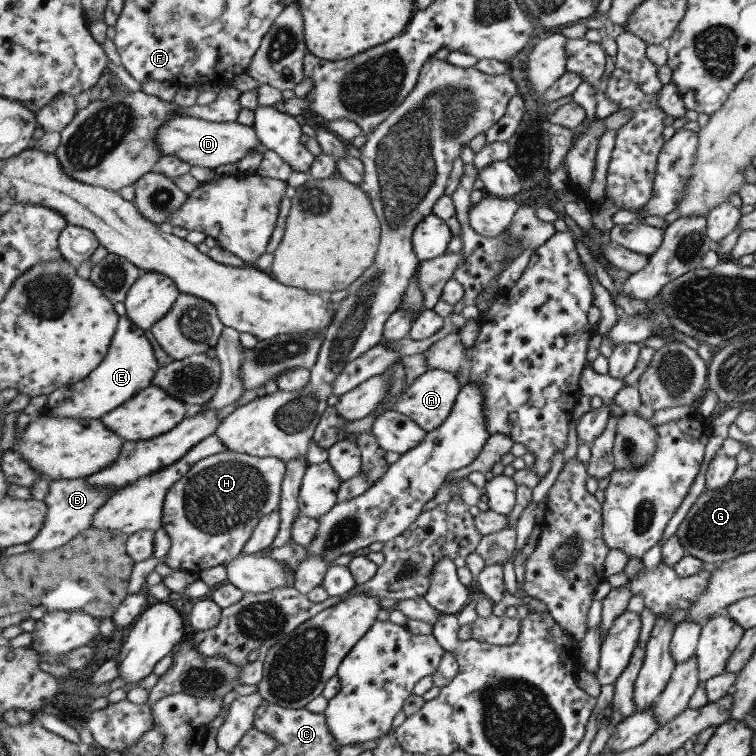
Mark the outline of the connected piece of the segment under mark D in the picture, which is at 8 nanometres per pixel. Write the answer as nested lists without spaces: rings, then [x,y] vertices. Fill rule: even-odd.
[[[177,116],[168,123],[165,123],[159,129],[156,141],[162,148],[163,155],[177,155],[184,161],[190,162],[193,166],[207,167],[213,171],[214,168],[219,168],[221,164],[235,164],[242,161],[247,155],[255,151],[263,150],[265,154],[266,149],[262,140],[259,138],[258,132],[254,125],[246,126],[239,124],[239,122],[213,122],[207,119],[192,118],[191,116]]]

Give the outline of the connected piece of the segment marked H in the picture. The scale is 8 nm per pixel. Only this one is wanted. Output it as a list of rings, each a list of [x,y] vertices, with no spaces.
[[[227,450],[199,461],[174,488],[167,493],[163,511],[163,528],[172,544],[165,556],[165,564],[175,570],[202,574],[207,569],[228,565],[243,552],[243,547],[267,515],[274,513],[281,502],[281,486],[287,464],[277,457],[256,457],[247,453]]]

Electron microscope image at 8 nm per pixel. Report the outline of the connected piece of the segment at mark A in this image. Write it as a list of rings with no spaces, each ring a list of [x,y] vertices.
[[[429,369],[403,392],[394,410],[408,416],[427,432],[431,432],[437,430],[451,416],[462,388],[455,373],[443,369]]]

